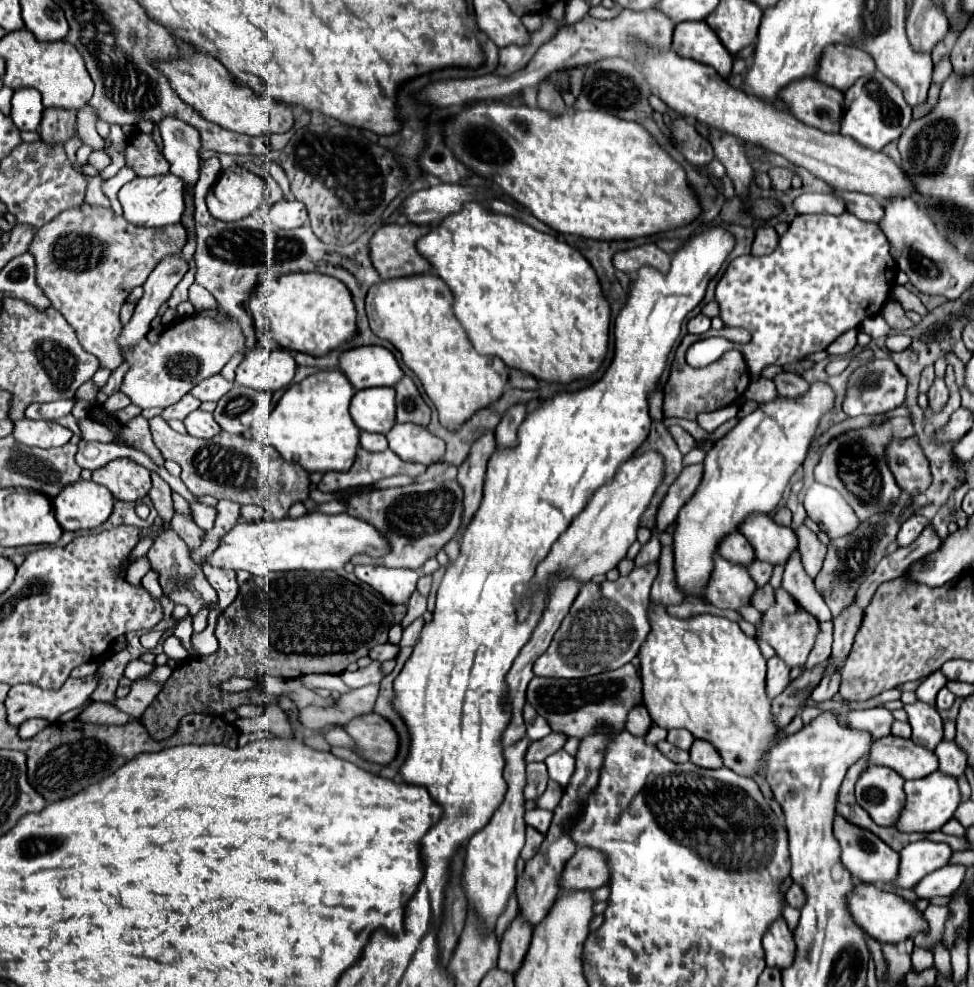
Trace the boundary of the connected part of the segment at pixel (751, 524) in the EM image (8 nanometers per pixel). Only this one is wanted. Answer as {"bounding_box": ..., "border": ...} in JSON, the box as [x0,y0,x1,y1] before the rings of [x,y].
{"bounding_box":[739,515,797,565],"border":[[[751,515],[739,531],[753,545],[757,559],[771,565],[785,565],[797,549],[797,535],[793,529],[777,525],[769,515]]]}

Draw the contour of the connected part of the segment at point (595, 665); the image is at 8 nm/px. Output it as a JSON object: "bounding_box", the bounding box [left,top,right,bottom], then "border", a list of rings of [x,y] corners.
{"bounding_box":[535,563,659,679],"border":[[[649,563],[647,567],[635,567],[629,575],[619,577],[617,581],[603,581],[601,585],[595,585],[593,581],[585,583],[549,649],[535,661],[535,675],[581,679],[603,671],[613,671],[629,663],[639,653],[647,633],[651,631],[647,607],[657,571],[659,563]]]}

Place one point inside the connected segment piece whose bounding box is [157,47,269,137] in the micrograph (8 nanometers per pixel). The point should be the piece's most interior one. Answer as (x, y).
(200, 81)

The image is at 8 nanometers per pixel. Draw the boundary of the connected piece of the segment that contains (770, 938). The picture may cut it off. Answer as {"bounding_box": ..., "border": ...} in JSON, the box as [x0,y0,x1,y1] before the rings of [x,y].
{"bounding_box":[763,919,795,969],"border":[[[777,919],[763,937],[763,949],[767,955],[767,965],[785,969],[795,959],[795,939],[787,929],[785,919]]]}

